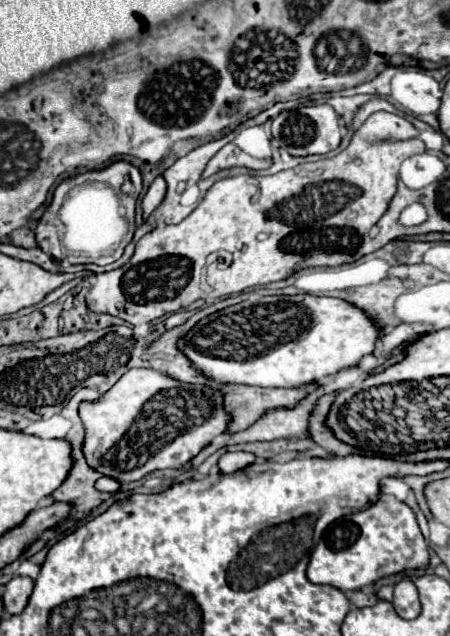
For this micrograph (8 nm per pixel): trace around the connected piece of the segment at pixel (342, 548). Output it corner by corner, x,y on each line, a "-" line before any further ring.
379,495
367,509
341,517
325,529
311,553
307,577
313,583
333,585
341,591
357,591
385,575
425,569
427,565
429,547
421,535
415,513
393,495

